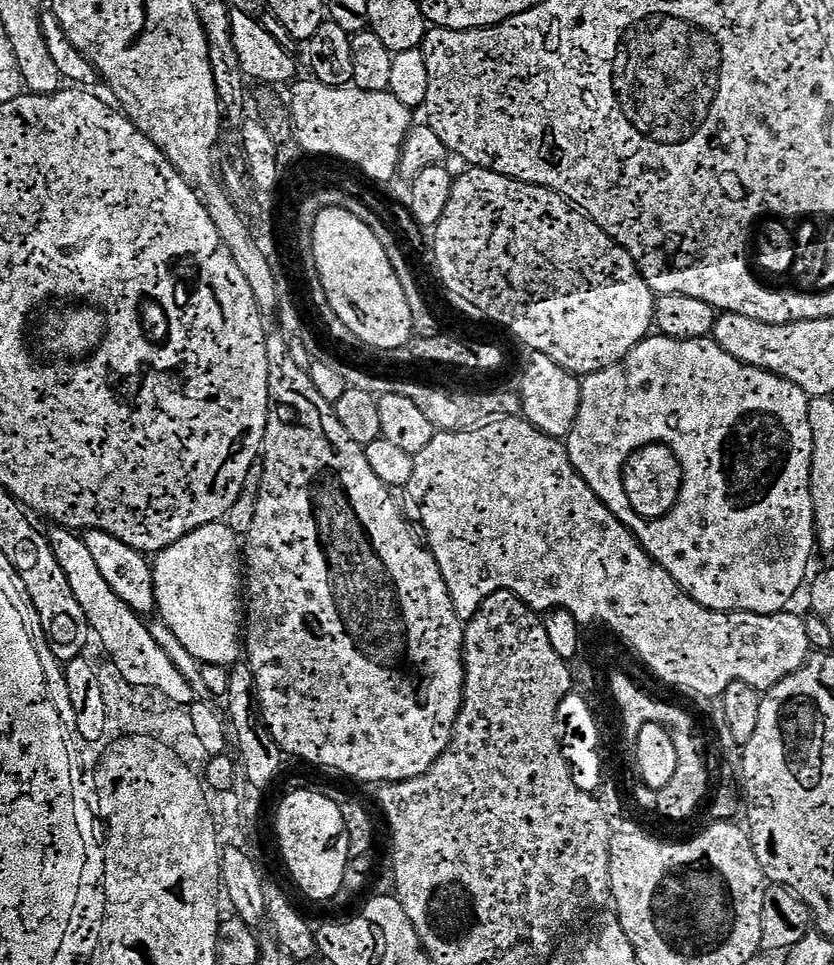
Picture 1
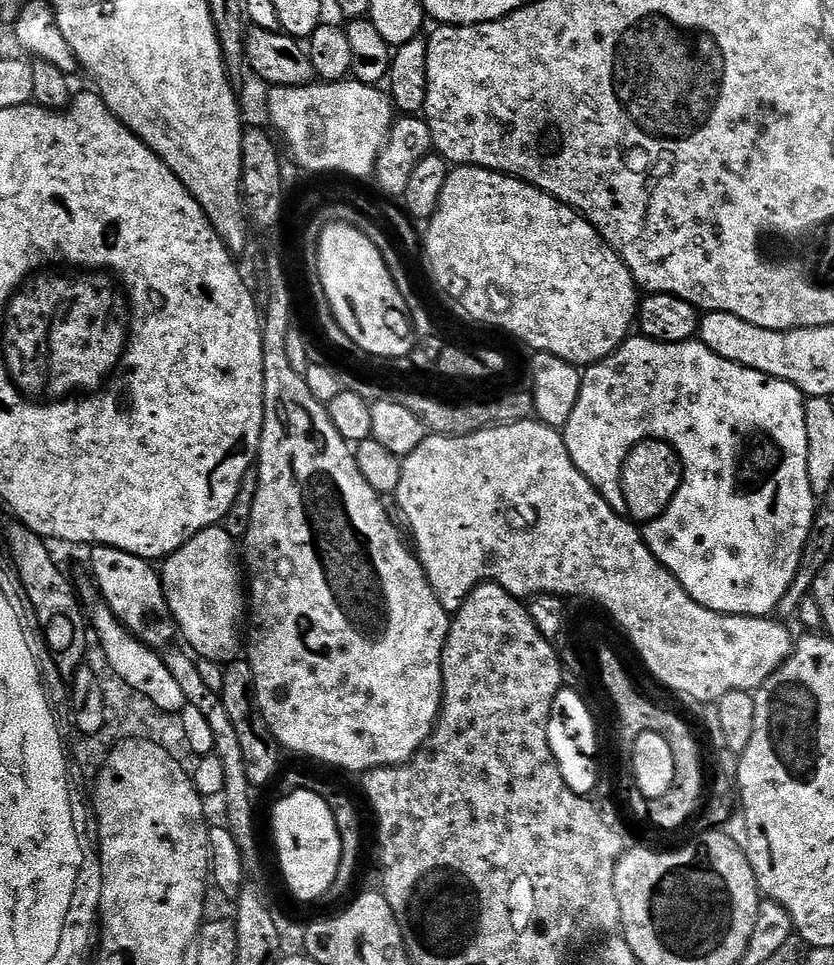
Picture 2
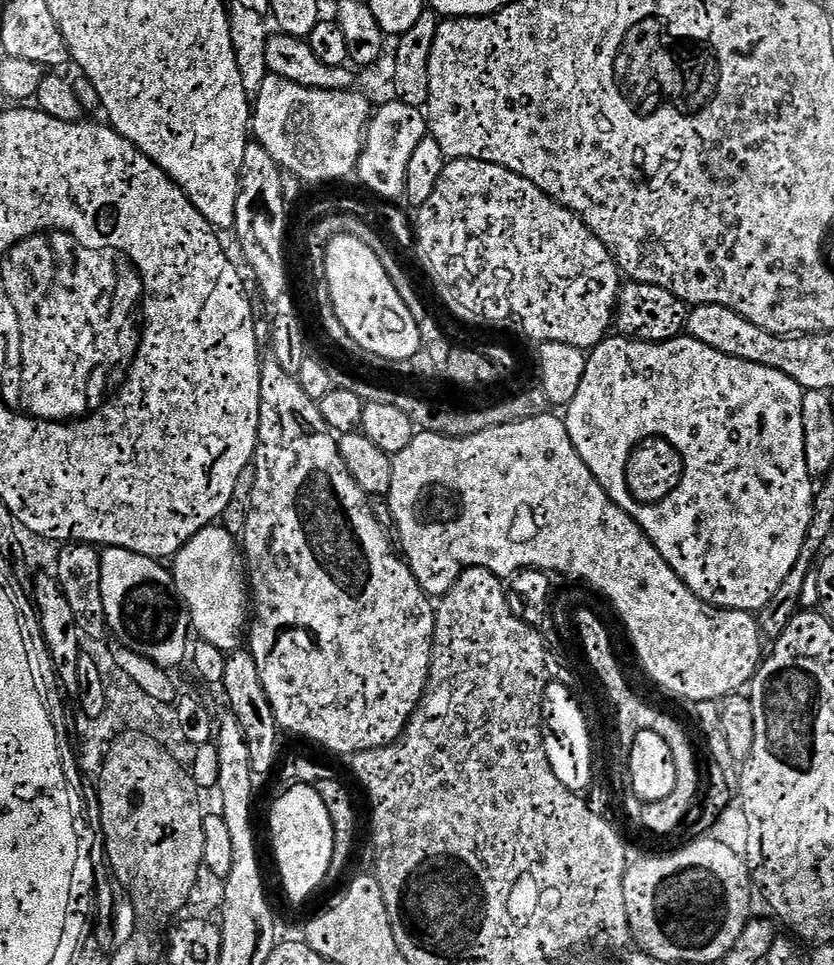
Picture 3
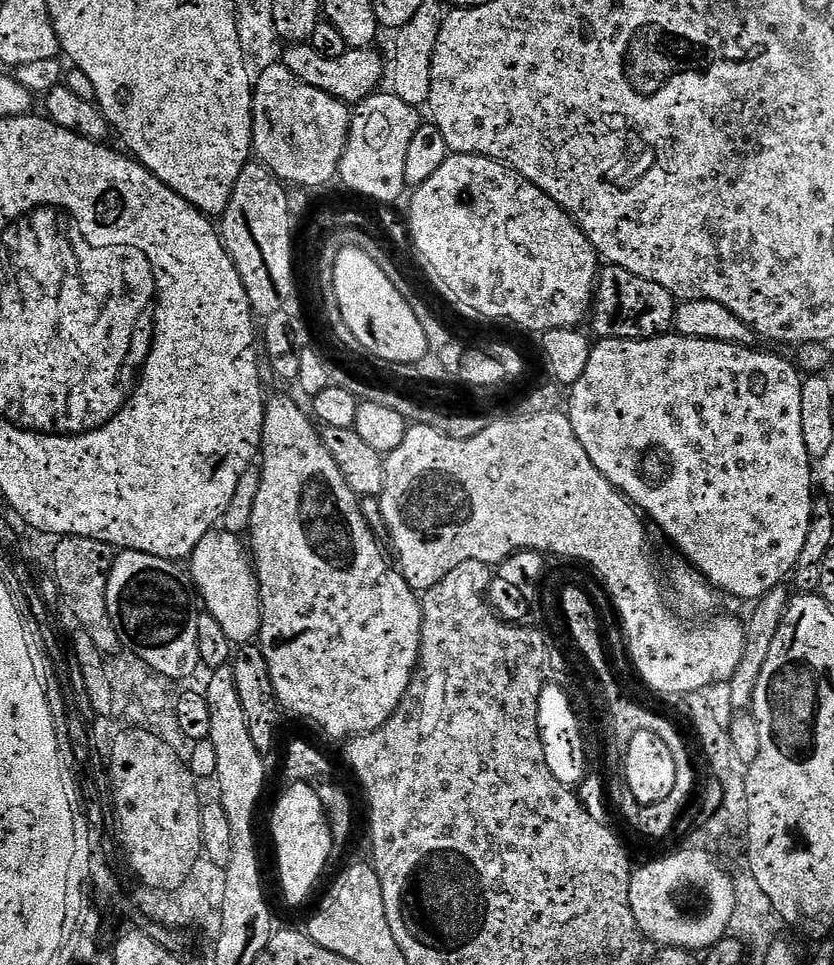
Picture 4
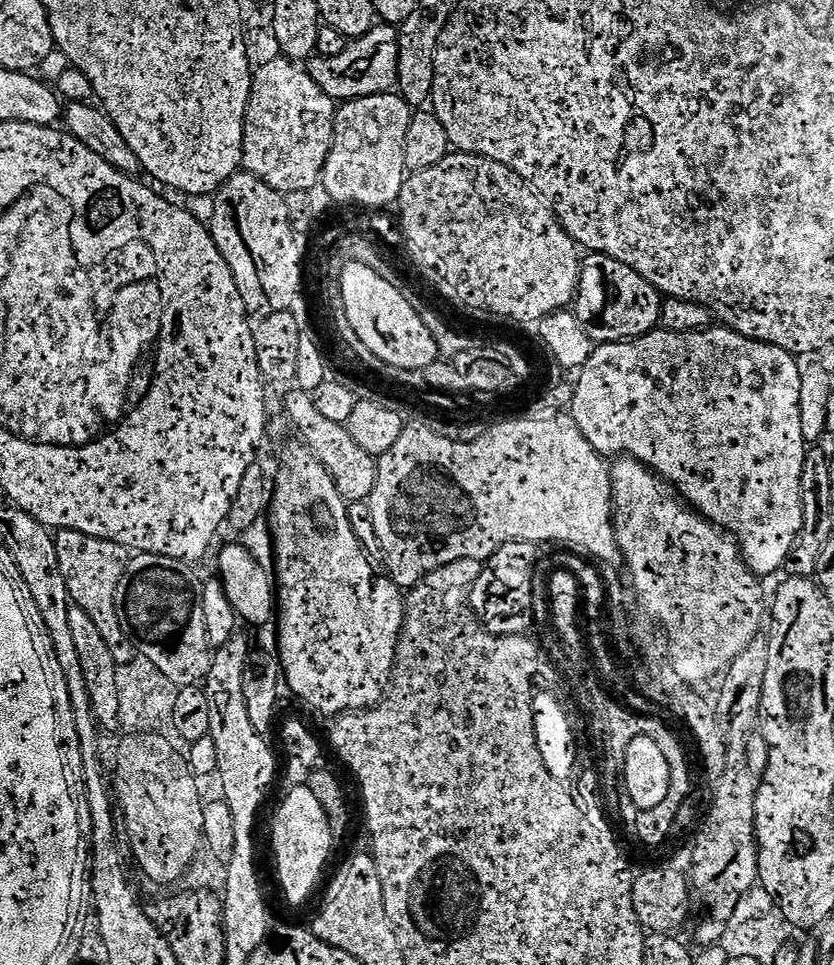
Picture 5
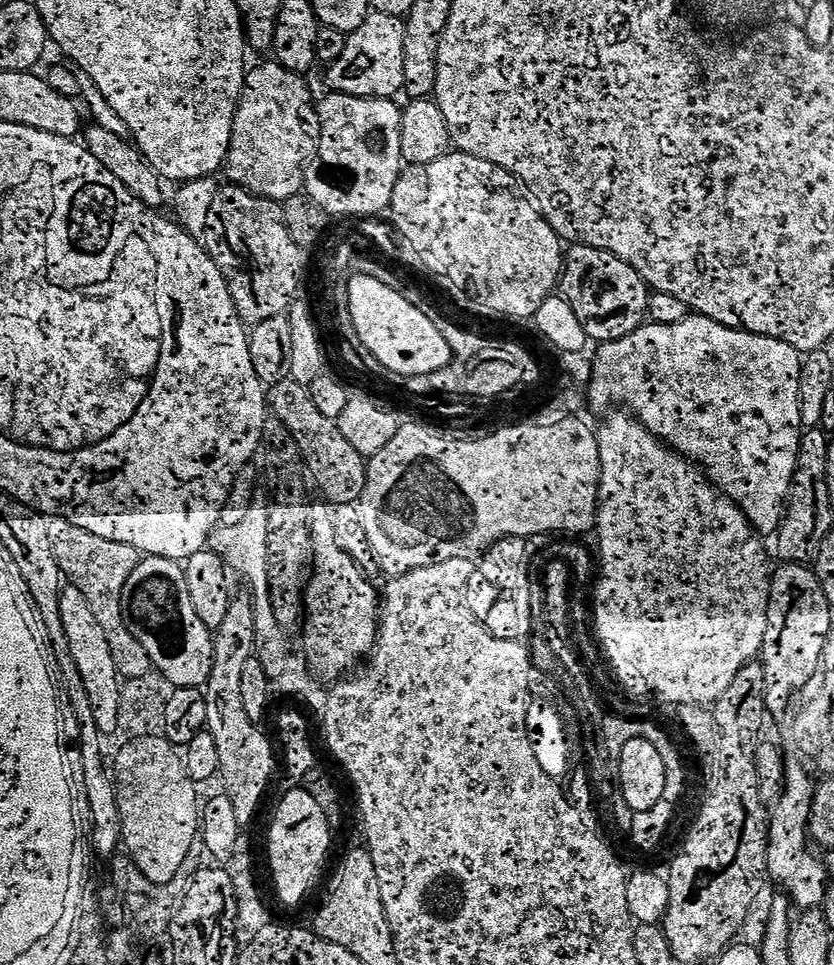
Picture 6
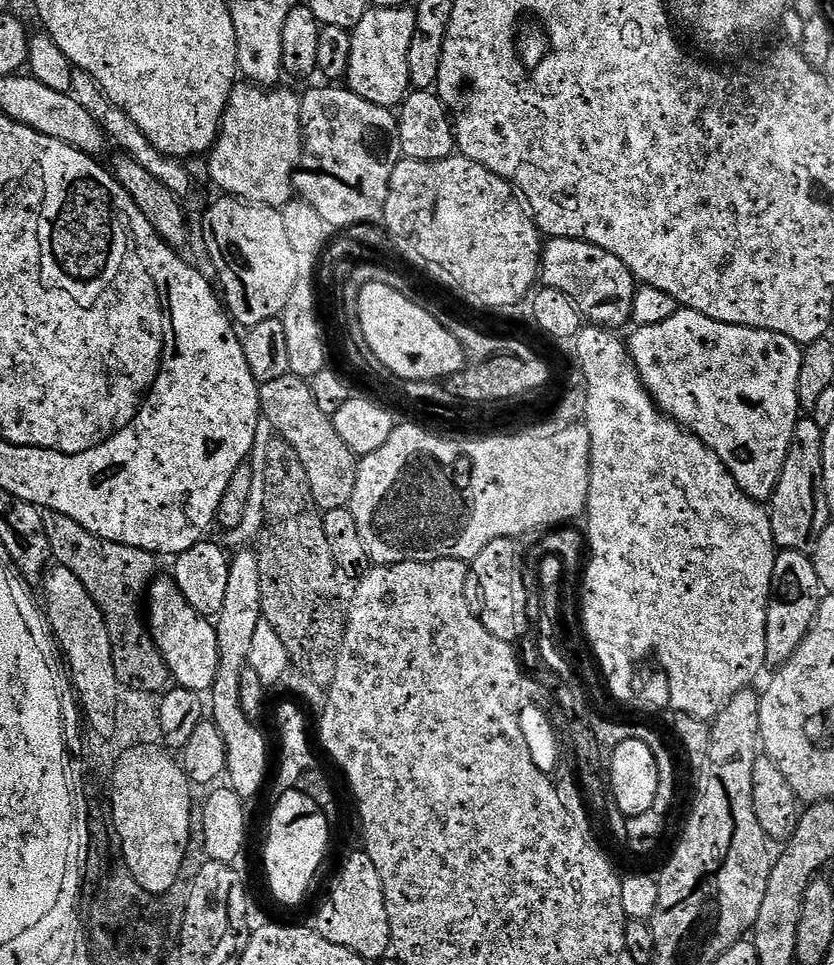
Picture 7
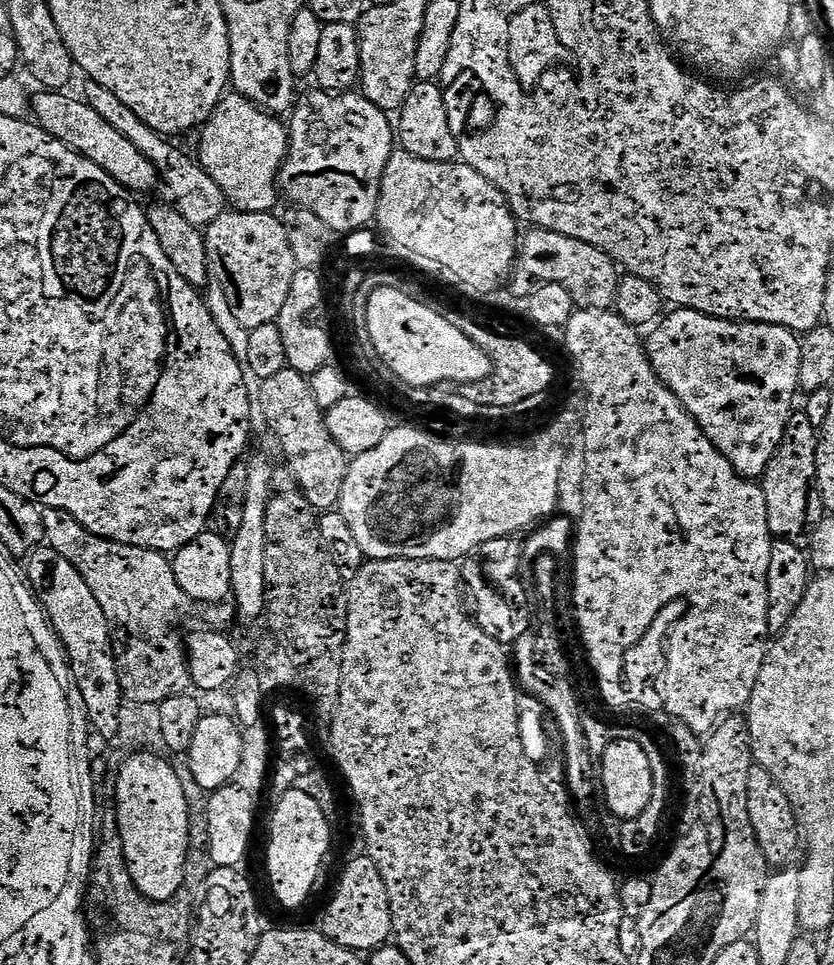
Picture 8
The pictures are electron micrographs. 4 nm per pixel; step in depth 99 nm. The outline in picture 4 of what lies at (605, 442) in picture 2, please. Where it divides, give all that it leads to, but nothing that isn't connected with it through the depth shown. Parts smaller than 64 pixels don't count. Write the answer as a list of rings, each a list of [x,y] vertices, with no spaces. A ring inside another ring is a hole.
[[[675,334],[655,336],[649,340],[600,340],[590,354],[586,374],[582,374],[582,378],[578,378],[578,382],[571,385],[570,395],[566,400],[566,414],[574,426],[574,434],[578,434],[578,442],[582,442],[586,454],[590,454],[590,462],[594,462],[594,466],[598,466],[598,470],[602,470],[604,477],[612,481],[612,485],[627,500],[632,501],[633,508],[643,513],[649,521],[652,519],[668,535],[669,542],[676,544],[677,550],[701,572],[695,572],[688,564],[680,564],[669,576],[666,576],[671,595],[674,597],[675,607],[685,617],[704,616],[700,618],[708,618],[717,611],[715,608],[719,606],[720,600],[716,597],[715,590],[708,585],[708,580],[718,591],[725,592],[726,595],[733,596],[736,600],[755,602],[762,599],[766,593],[781,587],[785,583],[784,579],[788,580],[796,569],[796,563],[806,544],[807,534],[813,520],[814,495],[812,496],[811,468],[813,465],[810,463],[806,450],[806,442],[802,442],[802,386],[804,380],[801,369],[791,359],[788,360],[783,360],[782,357],[775,356],[772,352],[759,352],[756,346],[699,340]],[[653,450],[663,454],[670,465],[664,481],[655,486],[645,478],[642,471],[645,455]]]

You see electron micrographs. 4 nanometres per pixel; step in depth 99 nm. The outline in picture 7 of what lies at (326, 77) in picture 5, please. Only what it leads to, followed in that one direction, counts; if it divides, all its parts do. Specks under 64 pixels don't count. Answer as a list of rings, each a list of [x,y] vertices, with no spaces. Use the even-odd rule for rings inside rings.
[[[373,7],[351,29],[352,50],[348,54],[347,87],[378,107],[395,109],[410,92],[410,48],[416,34],[417,13],[411,7]]]

